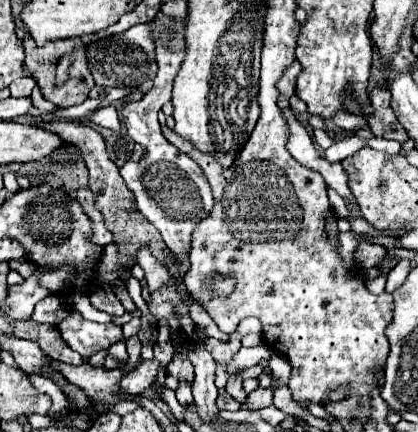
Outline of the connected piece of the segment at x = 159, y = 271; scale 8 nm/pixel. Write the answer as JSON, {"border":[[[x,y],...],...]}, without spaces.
{"border":[[[147,247],[139,249],[137,261],[139,261],[139,265],[141,265],[143,271],[145,271],[145,279],[147,279],[147,285],[149,285],[149,291],[151,291],[151,293],[157,291],[157,289],[161,289],[161,287],[165,285],[165,281],[169,281],[167,269],[151,255],[151,251],[149,251]]]}

